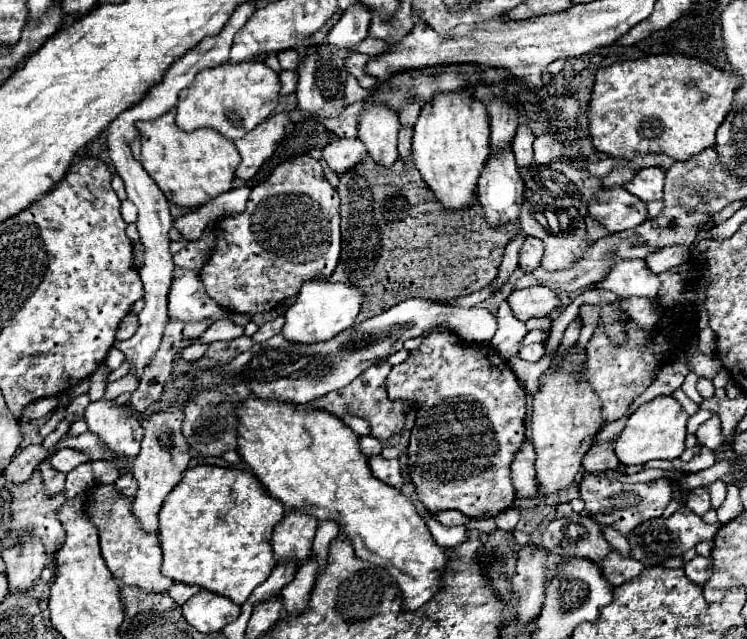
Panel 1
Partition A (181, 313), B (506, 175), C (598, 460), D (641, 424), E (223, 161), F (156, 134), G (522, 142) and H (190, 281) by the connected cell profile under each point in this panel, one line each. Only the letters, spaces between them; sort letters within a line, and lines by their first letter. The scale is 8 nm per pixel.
A H
B
C
D
E F
G

